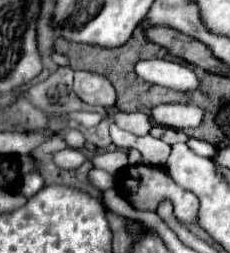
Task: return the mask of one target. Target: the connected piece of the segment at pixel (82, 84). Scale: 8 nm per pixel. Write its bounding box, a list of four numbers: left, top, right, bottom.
[74,71,116,105]

